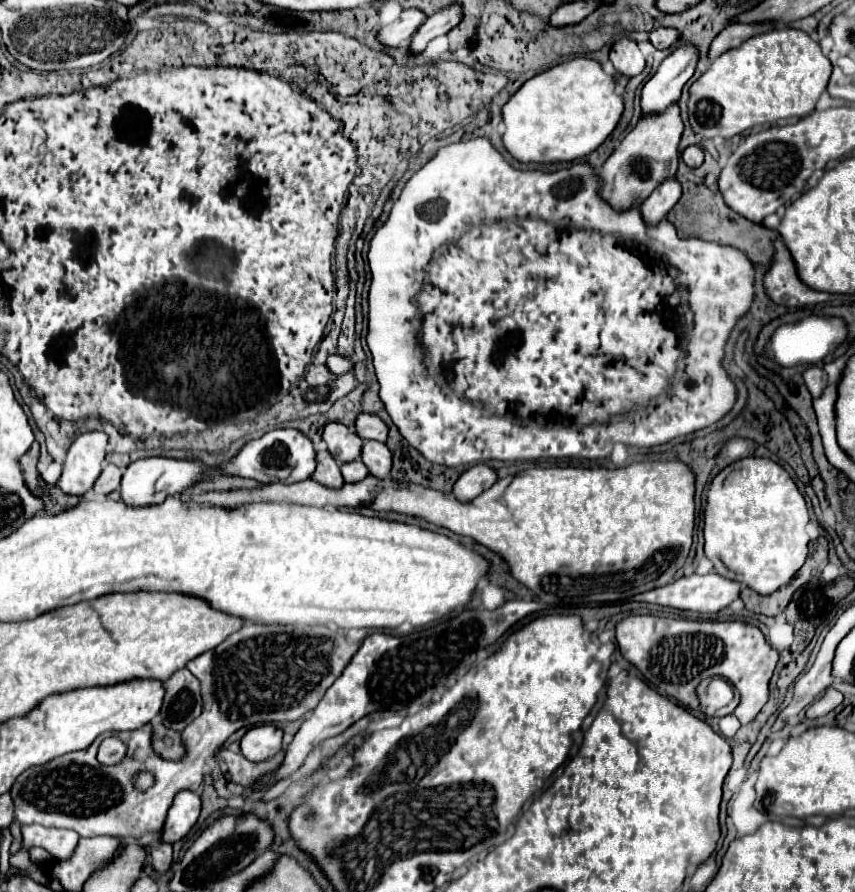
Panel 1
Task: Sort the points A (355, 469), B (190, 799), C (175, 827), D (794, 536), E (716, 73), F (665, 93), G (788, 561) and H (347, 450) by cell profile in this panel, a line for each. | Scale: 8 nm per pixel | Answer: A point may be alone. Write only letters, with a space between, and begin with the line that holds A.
A
B C
D G
E
F
H

